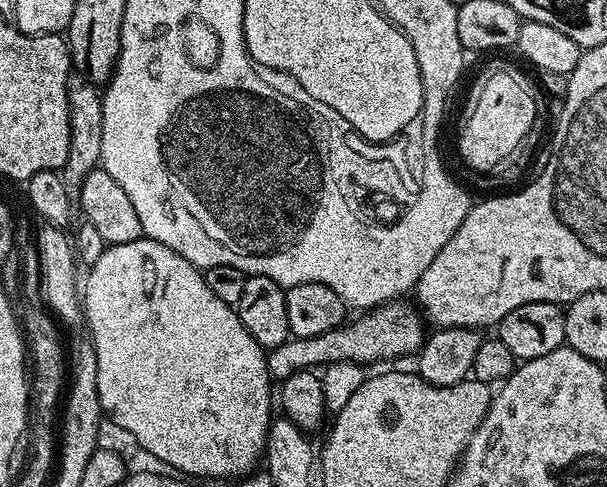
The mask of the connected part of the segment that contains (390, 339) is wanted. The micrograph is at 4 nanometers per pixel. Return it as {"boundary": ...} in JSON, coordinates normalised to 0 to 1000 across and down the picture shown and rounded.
{"boundary":[[[664,614],[639,618],[619,634],[593,641],[586,659],[573,657],[535,688],[479,692],[470,704],[463,704],[463,713],[438,719],[440,760],[448,784],[465,786],[491,760],[517,760],[521,754],[545,749],[552,741],[582,741],[605,754],[610,752],[610,741],[644,741],[649,733],[689,727],[700,698],[700,659],[682,624],[669,626],[667,620]]]}

